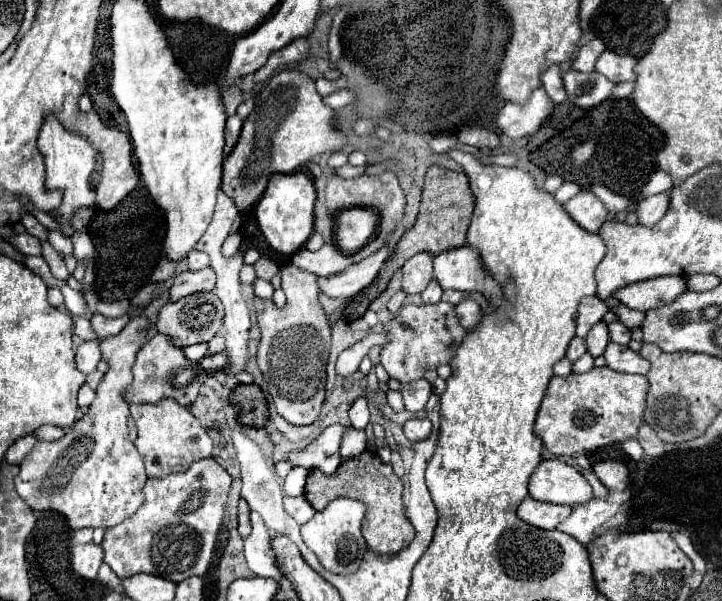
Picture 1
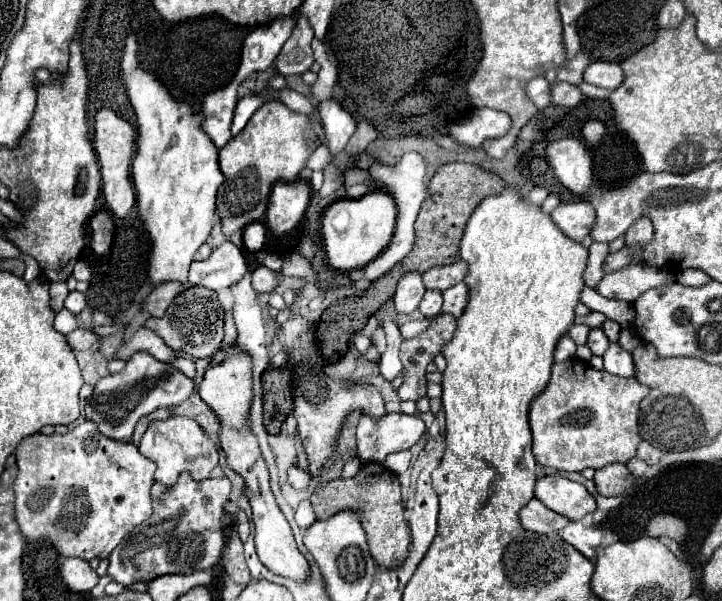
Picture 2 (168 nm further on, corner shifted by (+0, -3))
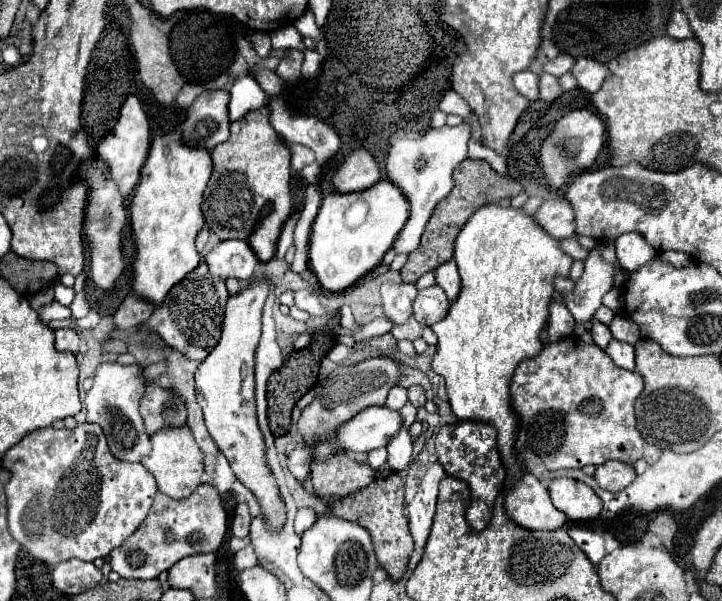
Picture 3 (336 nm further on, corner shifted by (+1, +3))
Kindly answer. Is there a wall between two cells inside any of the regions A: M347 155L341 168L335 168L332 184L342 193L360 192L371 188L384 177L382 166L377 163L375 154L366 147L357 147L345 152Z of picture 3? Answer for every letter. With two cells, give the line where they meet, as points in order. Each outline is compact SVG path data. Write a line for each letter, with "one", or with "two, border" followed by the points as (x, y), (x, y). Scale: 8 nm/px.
A: one

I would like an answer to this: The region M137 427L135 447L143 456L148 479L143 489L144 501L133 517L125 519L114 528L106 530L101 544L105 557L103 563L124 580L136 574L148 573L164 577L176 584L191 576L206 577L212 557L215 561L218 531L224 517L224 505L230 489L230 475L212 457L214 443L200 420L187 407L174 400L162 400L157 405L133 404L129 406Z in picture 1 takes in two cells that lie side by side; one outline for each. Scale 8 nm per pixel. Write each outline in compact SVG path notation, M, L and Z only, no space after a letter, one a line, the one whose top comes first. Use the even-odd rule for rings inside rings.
M170 399L162 400L157 405L133 404L129 408L137 427L137 438L133 442L143 456L149 478L182 473L195 462L212 457L212 438L189 408Z
M201 459L182 473L169 475L164 478L148 478L144 493L144 501L133 517L125 519L114 528L106 530L101 544L105 557L103 563L124 580L136 574L148 573L164 577L176 584L191 576L206 577L212 557L215 561L216 542L219 540L218 531L224 517L224 505L230 489L230 475L214 461L214 459Z

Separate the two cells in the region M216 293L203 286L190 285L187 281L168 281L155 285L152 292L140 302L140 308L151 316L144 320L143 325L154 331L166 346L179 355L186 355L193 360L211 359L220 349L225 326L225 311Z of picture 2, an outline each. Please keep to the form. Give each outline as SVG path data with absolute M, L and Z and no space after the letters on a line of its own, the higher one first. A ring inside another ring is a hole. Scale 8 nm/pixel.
M168 281L155 285L152 292L140 302L140 308L151 317L162 317L175 296L179 296L179 293L183 293L189 287L191 285L187 281Z
M191 285L170 303L162 317L150 317L144 320L145 328L154 331L166 346L179 355L186 355L191 359L211 359L211 356L220 349L224 335L225 311L220 306L217 292Z

